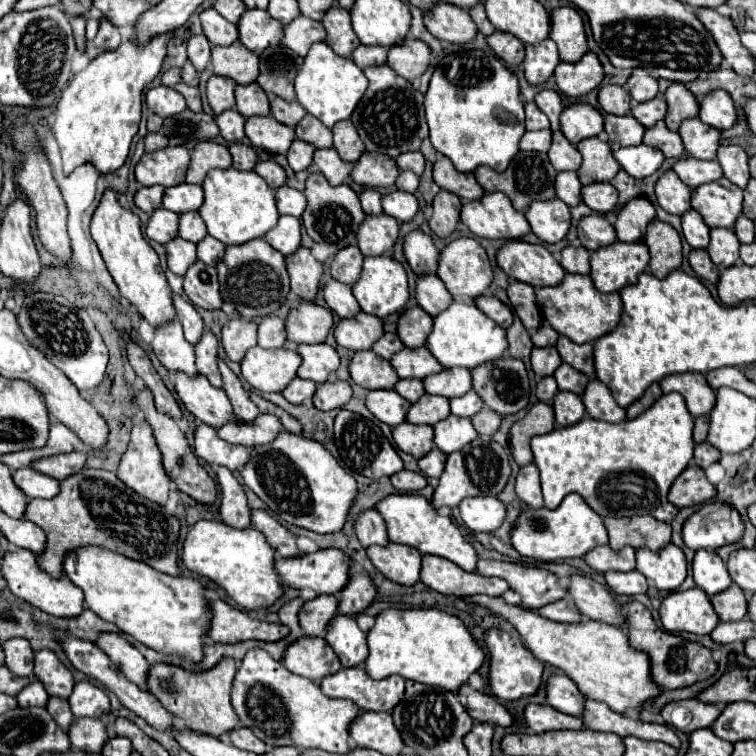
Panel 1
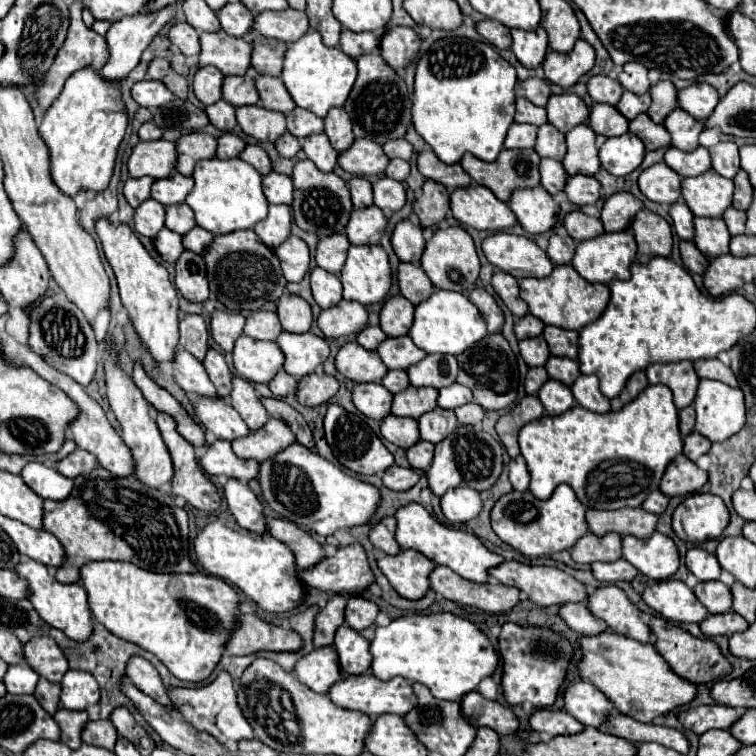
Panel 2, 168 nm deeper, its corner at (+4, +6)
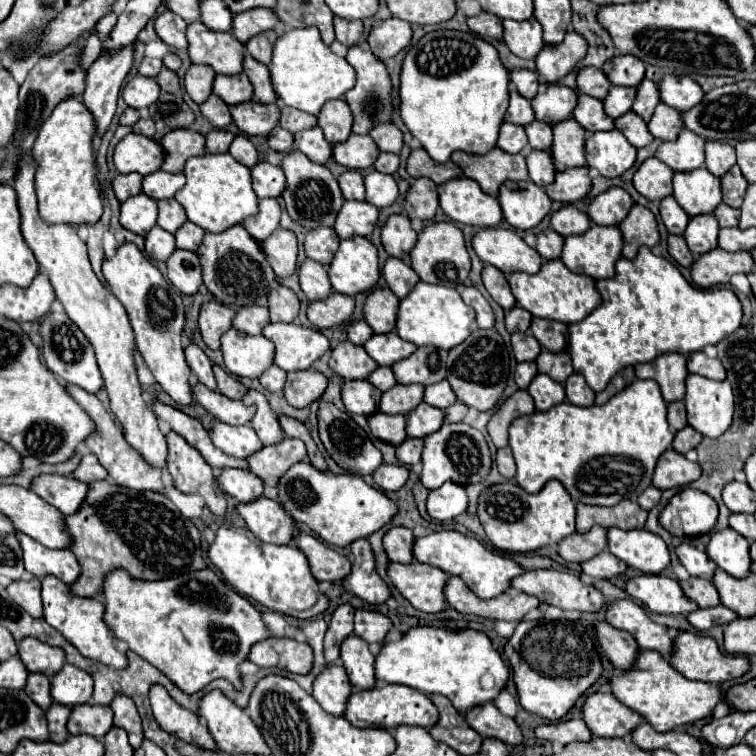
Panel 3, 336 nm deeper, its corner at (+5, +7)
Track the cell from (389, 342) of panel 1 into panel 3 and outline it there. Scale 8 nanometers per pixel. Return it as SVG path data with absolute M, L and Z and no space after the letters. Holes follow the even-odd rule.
M362 319L350 323L348 329L346 329L346 333L348 333L348 341L352 341L354 345L364 345L364 341L368 341L372 337L372 329Z

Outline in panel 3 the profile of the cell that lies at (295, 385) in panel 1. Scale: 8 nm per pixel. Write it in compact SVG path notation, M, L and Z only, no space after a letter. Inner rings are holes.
M270 365L262 375L260 375L260 383L264 389L272 391L272 393L280 393L284 389L284 379L286 373L278 367L278 365Z

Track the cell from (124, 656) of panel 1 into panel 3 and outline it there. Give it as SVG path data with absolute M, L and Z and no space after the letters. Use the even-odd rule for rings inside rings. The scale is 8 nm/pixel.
M152 685L150 705L152 705L152 715L160 725L160 729L170 733L172 737L180 737L180 741L184 743L196 745L206 751L218 751L216 741L208 733L208 727L200 721L200 717L180 707L162 685Z

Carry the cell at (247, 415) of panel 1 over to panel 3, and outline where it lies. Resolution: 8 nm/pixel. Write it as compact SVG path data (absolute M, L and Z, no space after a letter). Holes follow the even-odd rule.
M250 389L244 395L242 403L256 407L256 415L254 415L254 419L252 419L250 425L258 433L258 437L260 437L260 441L264 445L276 445L280 439L284 439L284 431L280 429L278 415L272 413L272 409L268 405L268 399L260 391Z

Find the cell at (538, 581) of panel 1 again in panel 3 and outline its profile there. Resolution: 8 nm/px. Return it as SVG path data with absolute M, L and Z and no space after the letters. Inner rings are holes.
M526 571L512 581L512 587L564 611L578 609L596 613L606 607L606 599L596 587L588 587L580 581L580 577L564 571Z

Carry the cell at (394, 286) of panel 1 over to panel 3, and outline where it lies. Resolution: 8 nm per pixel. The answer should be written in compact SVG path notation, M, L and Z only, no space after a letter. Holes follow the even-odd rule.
M366 237L340 241L340 247L328 265L332 289L342 295L368 293L380 279L378 251Z

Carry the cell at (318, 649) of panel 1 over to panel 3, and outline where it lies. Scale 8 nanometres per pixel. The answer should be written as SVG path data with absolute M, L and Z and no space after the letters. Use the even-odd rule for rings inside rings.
M330 665L324 673L314 681L314 699L320 703L324 711L336 717L344 717L344 709L350 693L354 693L352 683L342 665Z

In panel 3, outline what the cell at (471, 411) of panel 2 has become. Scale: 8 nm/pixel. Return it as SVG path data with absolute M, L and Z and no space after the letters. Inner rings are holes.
M454 403L454 405L450 405L450 407L444 409L444 421L448 421L448 423L458 423L458 421L464 419L466 411L468 411L468 407L466 407L464 403Z

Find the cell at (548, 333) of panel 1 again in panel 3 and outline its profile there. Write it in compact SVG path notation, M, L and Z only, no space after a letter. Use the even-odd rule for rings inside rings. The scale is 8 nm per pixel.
M516 305L514 309L510 309L506 313L506 329L508 329L508 333L528 331L530 321L532 321L532 315L526 309L522 309L520 305Z

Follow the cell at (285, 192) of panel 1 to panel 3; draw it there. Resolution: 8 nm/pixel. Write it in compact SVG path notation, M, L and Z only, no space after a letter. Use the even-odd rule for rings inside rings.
M260 161L250 169L250 173L252 173L252 189L258 195L258 199L282 195L286 177L280 167L270 165L268 161Z

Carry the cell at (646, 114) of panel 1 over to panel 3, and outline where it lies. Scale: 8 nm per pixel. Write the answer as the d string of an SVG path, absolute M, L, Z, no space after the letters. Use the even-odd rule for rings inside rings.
M612 85L612 89L608 91L608 97L602 101L604 103L604 111L608 117L618 119L624 113L630 111L632 103L636 97L636 89L634 87L616 87Z

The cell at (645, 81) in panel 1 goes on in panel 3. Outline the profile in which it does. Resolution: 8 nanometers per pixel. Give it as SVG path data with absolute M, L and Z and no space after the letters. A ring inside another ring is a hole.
M614 55L602 71L614 85L624 87L638 87L644 79L644 63L632 55Z

